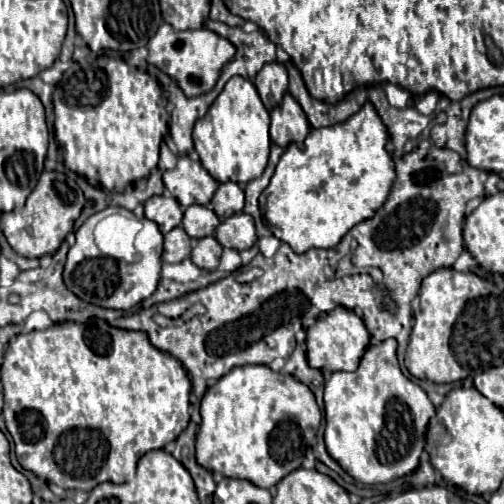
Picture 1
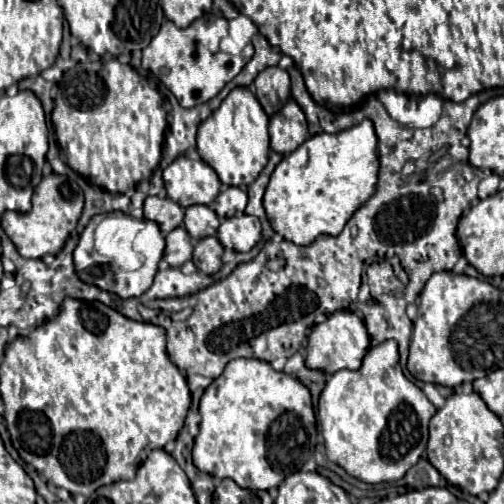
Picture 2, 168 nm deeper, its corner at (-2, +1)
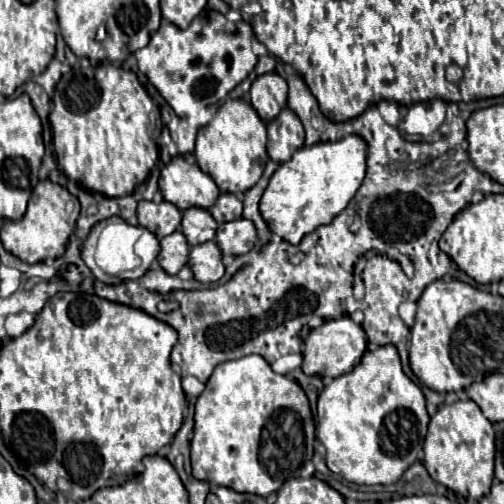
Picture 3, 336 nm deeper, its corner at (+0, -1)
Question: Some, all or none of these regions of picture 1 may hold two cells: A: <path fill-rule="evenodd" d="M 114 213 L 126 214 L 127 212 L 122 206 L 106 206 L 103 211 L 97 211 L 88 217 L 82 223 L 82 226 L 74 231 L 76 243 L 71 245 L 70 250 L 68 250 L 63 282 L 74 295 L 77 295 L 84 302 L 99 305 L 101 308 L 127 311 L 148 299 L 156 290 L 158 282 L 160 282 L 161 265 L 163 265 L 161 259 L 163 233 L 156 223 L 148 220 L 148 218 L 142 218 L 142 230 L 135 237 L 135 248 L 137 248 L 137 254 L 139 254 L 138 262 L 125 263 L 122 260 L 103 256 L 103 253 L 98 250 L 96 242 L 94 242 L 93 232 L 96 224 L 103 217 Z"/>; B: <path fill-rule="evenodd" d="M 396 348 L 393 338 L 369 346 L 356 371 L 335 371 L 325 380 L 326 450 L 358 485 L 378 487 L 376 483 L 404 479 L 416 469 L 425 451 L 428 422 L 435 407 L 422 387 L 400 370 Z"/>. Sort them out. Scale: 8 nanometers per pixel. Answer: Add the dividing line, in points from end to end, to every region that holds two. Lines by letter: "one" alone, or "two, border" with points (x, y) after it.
A: one
B: one

